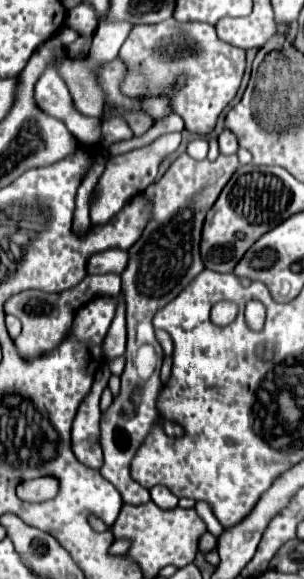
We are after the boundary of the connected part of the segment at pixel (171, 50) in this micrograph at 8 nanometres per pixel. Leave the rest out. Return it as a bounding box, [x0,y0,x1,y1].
[119,18,245,134]

